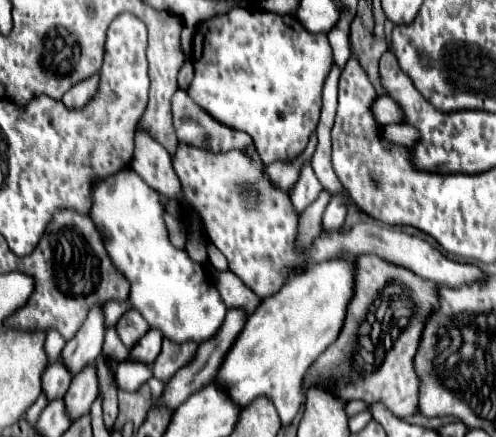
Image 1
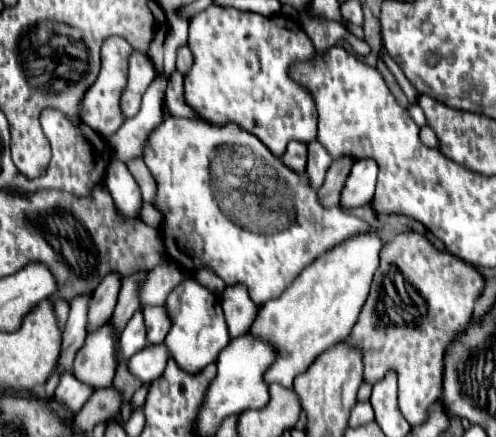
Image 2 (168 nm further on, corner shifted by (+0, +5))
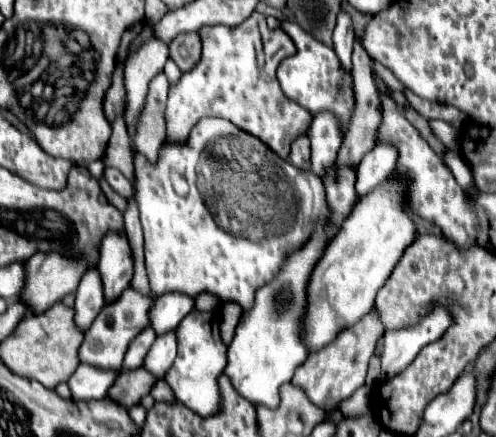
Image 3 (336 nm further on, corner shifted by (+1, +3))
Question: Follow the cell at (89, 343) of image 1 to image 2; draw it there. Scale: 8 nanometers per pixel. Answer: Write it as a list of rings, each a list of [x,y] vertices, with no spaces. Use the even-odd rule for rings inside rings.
[[[108,274],[100,284],[98,290],[94,290],[94,296],[90,300],[90,312],[88,312],[88,330],[94,330],[108,322],[112,318],[118,292],[120,292],[122,278],[118,274]]]

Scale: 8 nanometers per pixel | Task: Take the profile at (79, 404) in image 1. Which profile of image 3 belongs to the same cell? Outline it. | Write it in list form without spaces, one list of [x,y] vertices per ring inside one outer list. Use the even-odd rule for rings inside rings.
[[[127,288],[115,302],[107,304],[99,312],[99,316],[95,318],[91,328],[85,332],[83,344],[79,348],[81,364],[89,364],[99,370],[119,372],[129,342],[137,336],[137,332],[141,332],[141,328],[149,326],[149,304],[153,304],[153,298],[151,296],[145,298],[143,294],[139,294],[133,288]]]

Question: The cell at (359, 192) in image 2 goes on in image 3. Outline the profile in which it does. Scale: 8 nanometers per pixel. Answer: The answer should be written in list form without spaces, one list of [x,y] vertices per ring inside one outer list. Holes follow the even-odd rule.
[[[377,144],[371,152],[367,152],[357,166],[357,198],[363,198],[365,194],[373,192],[377,184],[381,184],[397,164],[397,150],[389,144]]]

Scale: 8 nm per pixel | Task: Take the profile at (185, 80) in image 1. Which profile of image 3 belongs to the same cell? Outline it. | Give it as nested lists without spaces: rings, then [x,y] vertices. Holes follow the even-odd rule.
[[[197,32],[181,34],[169,44],[169,56],[179,66],[181,72],[189,72],[197,64],[199,54],[201,54],[201,40]]]

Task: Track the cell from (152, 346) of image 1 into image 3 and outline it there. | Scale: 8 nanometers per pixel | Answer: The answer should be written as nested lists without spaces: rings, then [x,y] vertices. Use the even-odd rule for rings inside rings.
[[[169,292],[165,296],[155,296],[153,308],[149,310],[151,328],[155,330],[157,336],[173,332],[177,324],[193,310],[193,306],[195,306],[195,300],[185,294]]]

